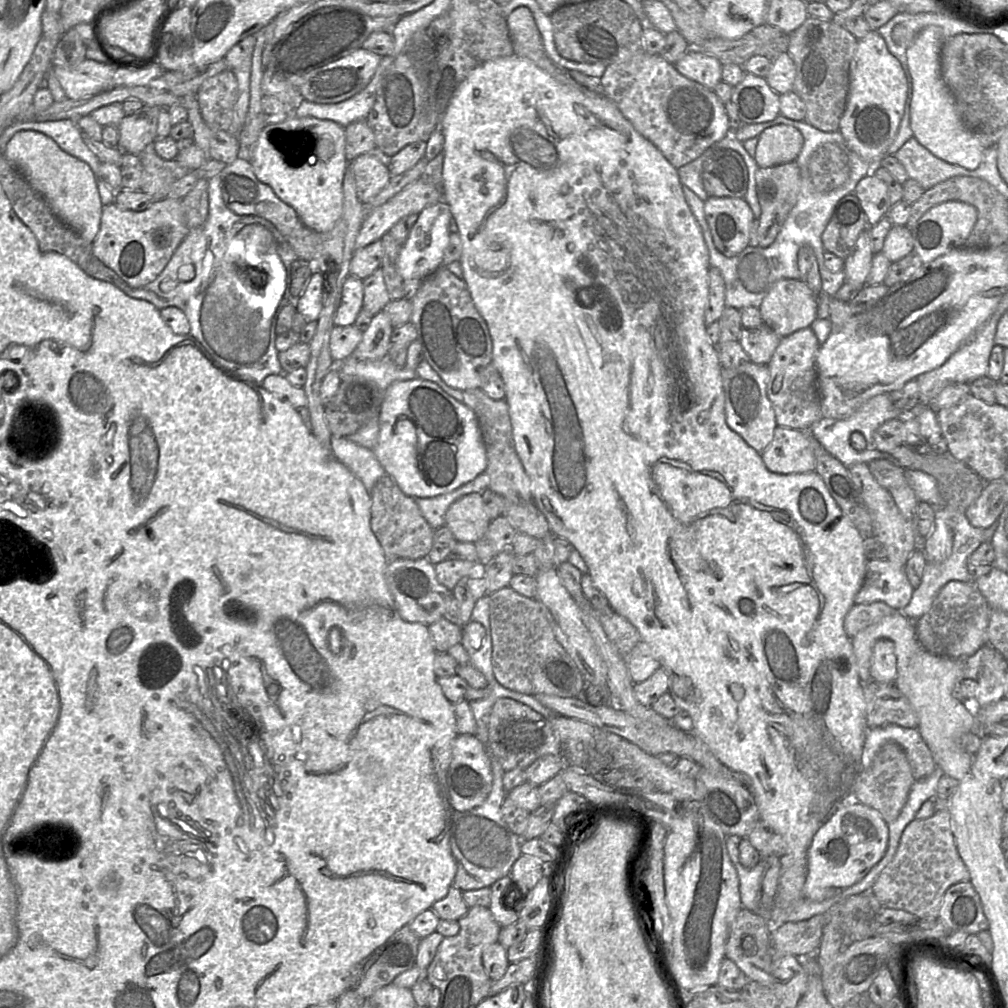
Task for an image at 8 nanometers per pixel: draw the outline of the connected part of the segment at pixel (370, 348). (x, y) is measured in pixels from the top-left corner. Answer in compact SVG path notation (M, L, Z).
M383 310L373 316L369 328L351 357L361 361L381 360L388 355L392 345L393 326L388 314Z

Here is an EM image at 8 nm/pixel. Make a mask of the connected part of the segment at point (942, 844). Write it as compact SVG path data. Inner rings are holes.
M935 810L932 816L914 818L906 826L893 860L871 889L883 907L909 912L918 919L937 919L947 889L963 881L970 881L970 873L956 847L950 813Z

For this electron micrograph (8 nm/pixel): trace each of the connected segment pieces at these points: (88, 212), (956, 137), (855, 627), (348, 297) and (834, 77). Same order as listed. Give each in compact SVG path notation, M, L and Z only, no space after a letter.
M35 130L16 132L7 143L4 156L42 195L58 219L85 241L94 241L100 230L103 204L96 176L87 163L66 153L52 138Z
M927 26L906 51L913 81L910 126L916 140L933 155L948 163L975 170L983 160L985 151L993 146L993 138L970 130L960 117L955 99L941 73L940 51L943 43L941 28Z
M881 601L854 604L845 617L844 630L848 637L852 638L861 630L895 612L895 609Z
M349 275L342 287L342 297L340 304L334 315L334 325L352 326L363 309L363 280Z
M808 16L795 31L789 34L787 52L796 67L793 91L805 103L804 121L821 131L839 130L849 92L850 62L857 41L843 26L831 20L821 20L812 16Z

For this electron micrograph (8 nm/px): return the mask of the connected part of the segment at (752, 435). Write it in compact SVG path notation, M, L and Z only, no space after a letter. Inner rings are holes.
M750 361L736 368L722 368L721 376L727 425L761 455L772 441L777 427L775 412L767 396L769 379L767 365L759 365Z

